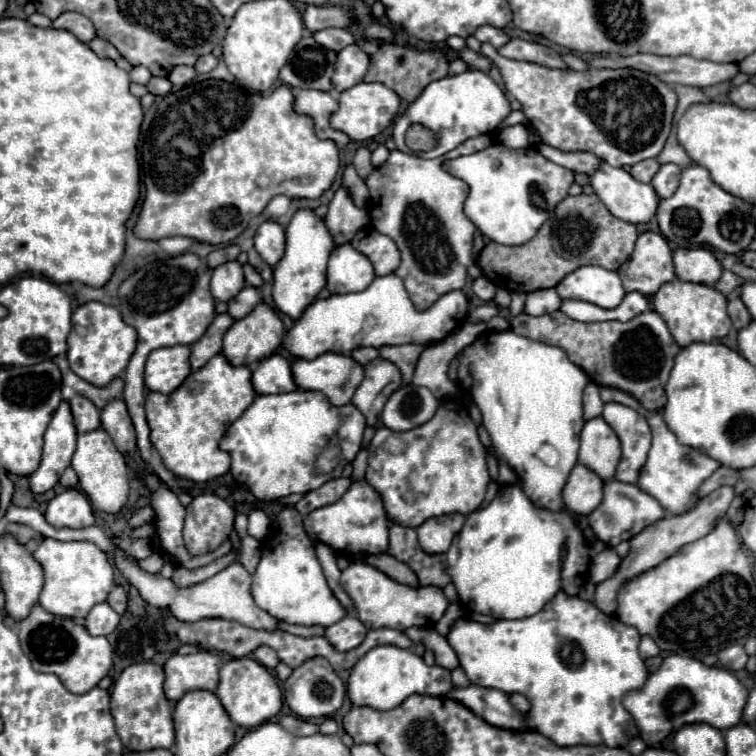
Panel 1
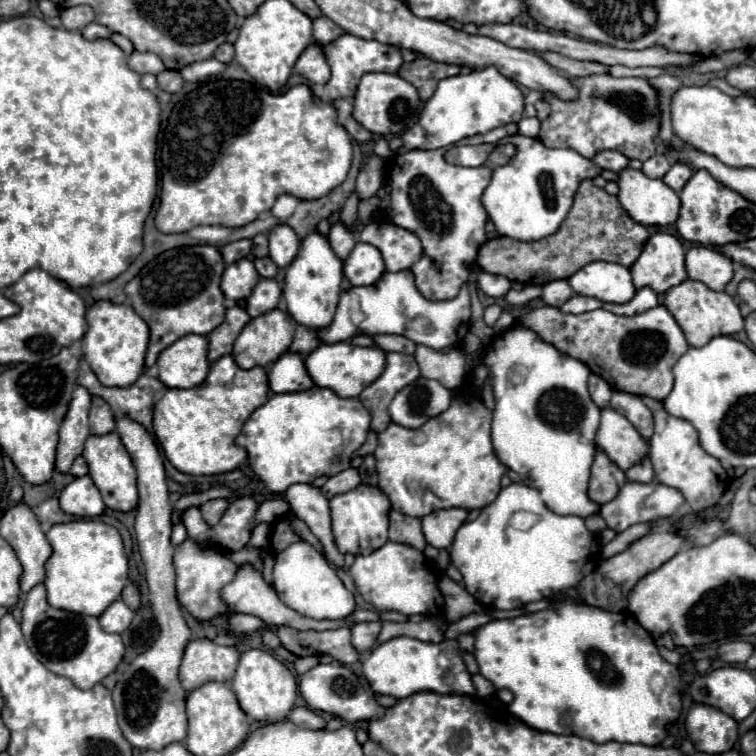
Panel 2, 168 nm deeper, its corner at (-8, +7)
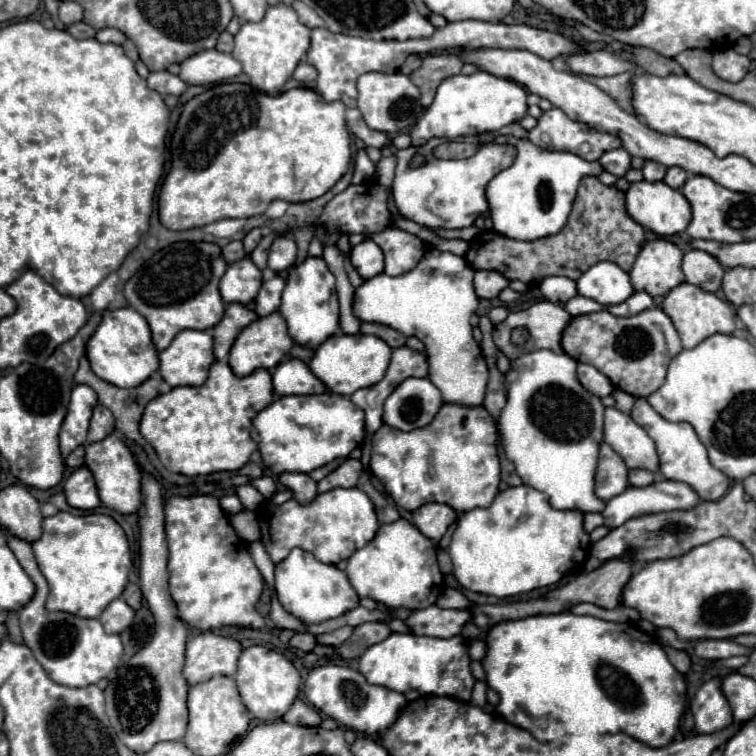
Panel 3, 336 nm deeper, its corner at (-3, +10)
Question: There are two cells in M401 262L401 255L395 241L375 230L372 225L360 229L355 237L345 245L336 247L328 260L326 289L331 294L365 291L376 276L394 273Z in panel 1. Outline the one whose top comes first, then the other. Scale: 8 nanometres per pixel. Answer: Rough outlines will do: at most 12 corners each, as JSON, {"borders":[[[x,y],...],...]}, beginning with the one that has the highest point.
{"borders":[[[372,225],[350,245],[368,257],[376,276],[400,265],[395,241]],[[350,243],[331,253],[331,294],[365,291],[371,261]]]}

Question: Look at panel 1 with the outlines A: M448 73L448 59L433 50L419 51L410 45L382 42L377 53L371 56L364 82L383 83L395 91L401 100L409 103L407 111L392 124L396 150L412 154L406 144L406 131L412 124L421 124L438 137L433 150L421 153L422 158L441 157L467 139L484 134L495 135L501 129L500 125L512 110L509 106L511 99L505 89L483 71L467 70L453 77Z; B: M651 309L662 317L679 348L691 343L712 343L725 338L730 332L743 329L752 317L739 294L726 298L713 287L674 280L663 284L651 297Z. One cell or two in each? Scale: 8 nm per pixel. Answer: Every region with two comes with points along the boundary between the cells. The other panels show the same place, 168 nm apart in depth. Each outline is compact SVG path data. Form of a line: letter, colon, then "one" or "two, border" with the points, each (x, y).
A: two, border (447, 76), (432, 80), (418, 97), (409, 104)
B: two, border (729, 298), (727, 300), (727, 313), (733, 330)

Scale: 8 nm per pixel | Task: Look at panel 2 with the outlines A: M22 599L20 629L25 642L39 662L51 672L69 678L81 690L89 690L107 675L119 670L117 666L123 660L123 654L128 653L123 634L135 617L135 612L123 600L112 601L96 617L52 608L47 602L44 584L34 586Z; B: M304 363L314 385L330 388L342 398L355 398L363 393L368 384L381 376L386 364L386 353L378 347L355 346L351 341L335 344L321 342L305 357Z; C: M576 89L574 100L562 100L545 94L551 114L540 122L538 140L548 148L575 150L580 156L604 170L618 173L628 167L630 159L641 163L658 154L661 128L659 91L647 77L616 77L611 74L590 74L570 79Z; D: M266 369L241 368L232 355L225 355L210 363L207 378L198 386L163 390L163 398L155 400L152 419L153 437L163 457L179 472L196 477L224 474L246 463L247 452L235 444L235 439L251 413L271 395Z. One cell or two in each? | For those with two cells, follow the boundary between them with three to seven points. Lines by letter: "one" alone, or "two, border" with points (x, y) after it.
A: two, border (98, 617), (98, 623), (105, 631), (122, 634)
B: one
C: two, border (590, 159), (601, 149), (615, 149), (629, 159)
D: one

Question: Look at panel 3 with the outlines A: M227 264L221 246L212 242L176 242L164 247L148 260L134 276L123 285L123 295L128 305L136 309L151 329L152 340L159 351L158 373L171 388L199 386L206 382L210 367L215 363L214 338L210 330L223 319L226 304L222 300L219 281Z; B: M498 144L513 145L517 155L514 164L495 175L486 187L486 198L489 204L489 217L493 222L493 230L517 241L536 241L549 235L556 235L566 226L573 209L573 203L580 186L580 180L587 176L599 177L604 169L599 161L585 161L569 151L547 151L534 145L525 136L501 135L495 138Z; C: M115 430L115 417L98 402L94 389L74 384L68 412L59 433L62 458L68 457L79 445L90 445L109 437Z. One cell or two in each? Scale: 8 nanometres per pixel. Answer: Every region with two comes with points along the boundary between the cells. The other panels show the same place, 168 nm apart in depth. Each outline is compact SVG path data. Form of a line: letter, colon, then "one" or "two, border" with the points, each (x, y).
A: two, border (209, 330), (189, 328), (182, 330), (167, 346), (159, 351)
B: one
C: two, border (98, 403), (92, 410), (84, 441), (85, 444)

